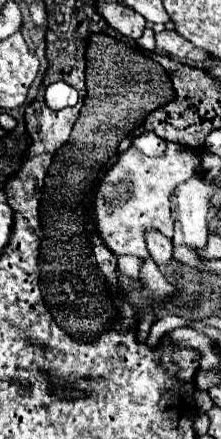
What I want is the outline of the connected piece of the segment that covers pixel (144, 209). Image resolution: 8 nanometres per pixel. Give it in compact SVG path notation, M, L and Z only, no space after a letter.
M166 142L166 146L168 146L168 150L160 158L148 158L148 156L140 154L134 146L128 148L124 154L120 154L118 162L96 184L94 204L92 204L94 222L96 222L96 228L98 228L100 236L104 238L106 246L116 256L134 254L134 256L144 258L144 266L140 270L140 276L146 282L148 298L154 303L159 300L172 300L176 290L170 286L170 282L158 270L156 264L148 264L148 250L146 250L146 242L144 242L144 230L146 228L156 228L164 236L172 236L174 222L170 218L170 194L180 182L188 180L190 176L200 176L202 174L200 172L200 154L198 152L194 152L186 146L174 144L174 142Z

